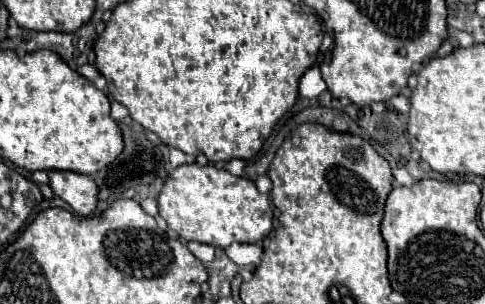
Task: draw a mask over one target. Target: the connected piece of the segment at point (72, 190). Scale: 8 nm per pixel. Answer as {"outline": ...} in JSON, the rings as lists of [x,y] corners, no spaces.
{"outline":[[[51,170],[47,174],[49,186],[57,198],[65,200],[81,216],[93,214],[97,206],[97,184],[89,176],[69,170]]]}

